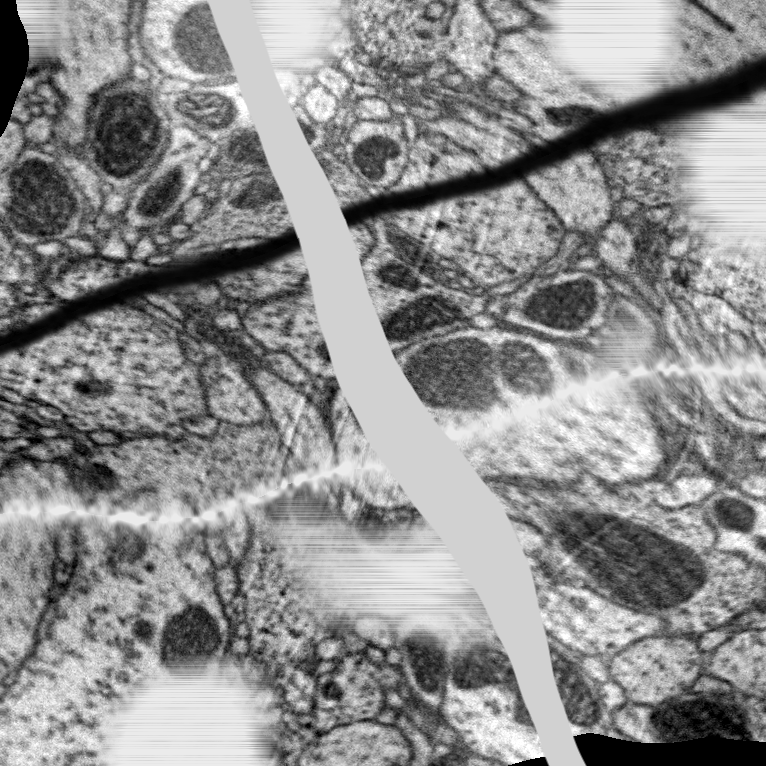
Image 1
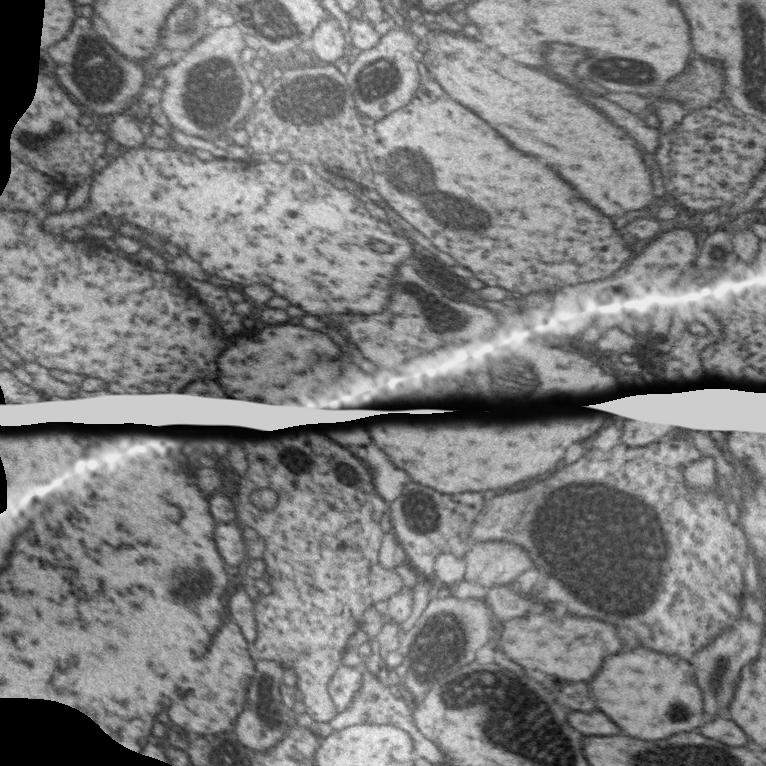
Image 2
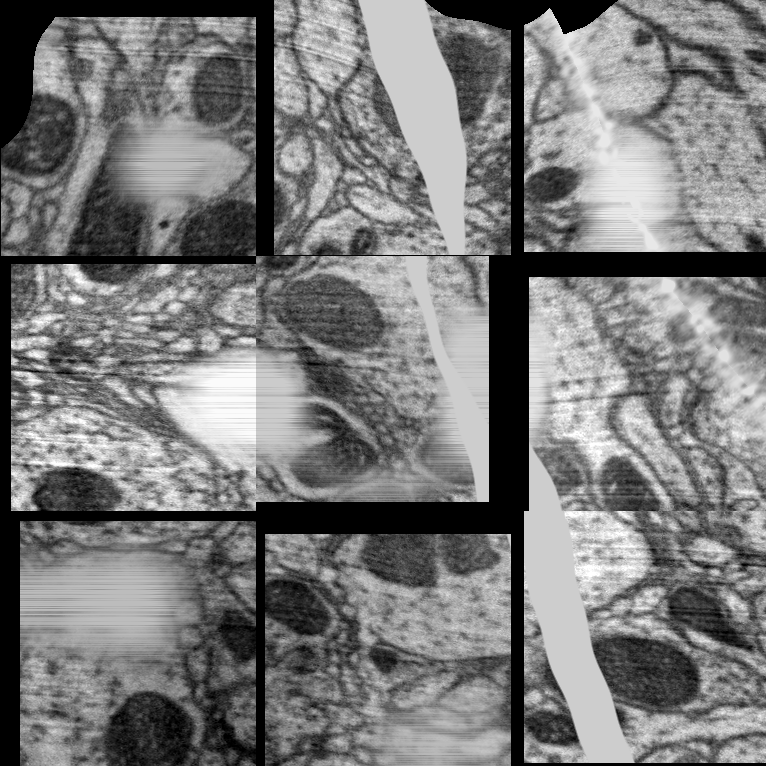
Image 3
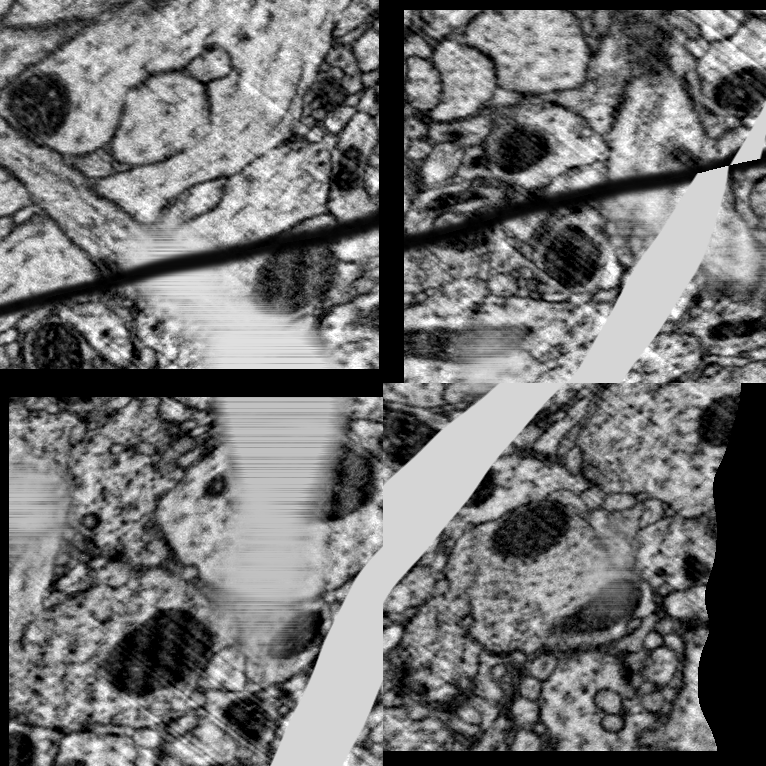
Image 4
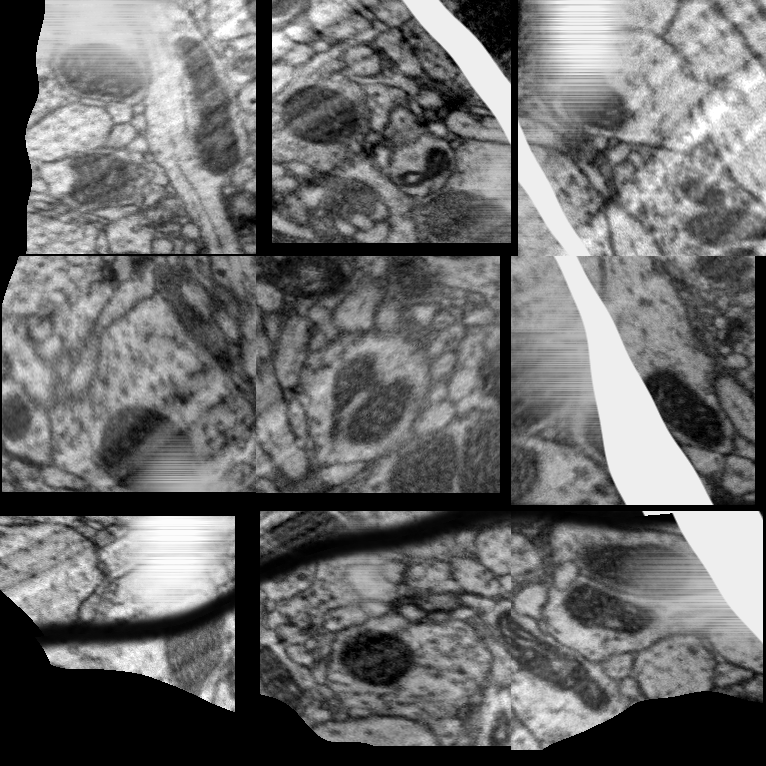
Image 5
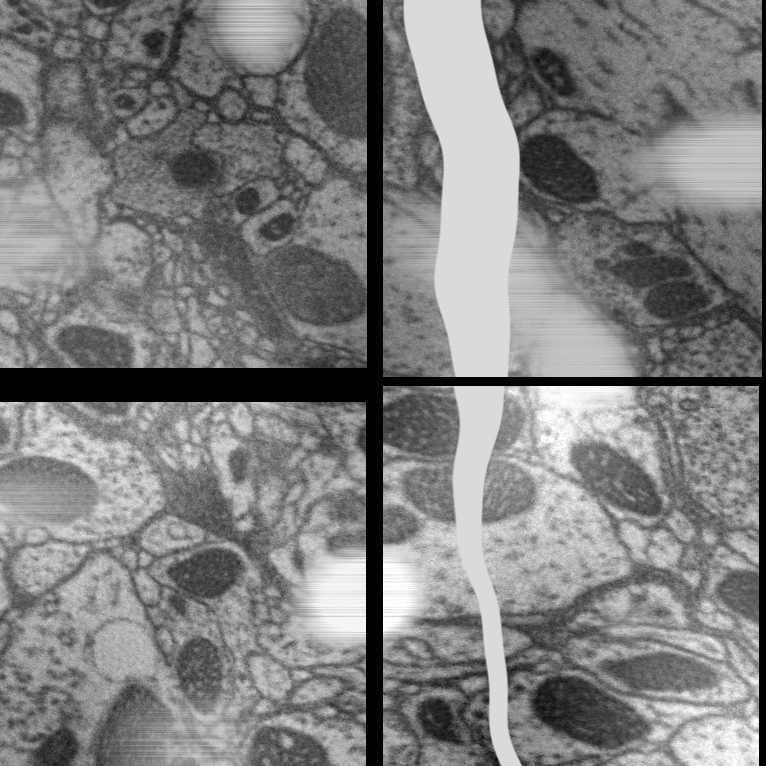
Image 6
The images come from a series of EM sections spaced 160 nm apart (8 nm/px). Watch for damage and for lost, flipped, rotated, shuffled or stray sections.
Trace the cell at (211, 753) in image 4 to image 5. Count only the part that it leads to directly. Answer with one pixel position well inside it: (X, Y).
(596, 621)

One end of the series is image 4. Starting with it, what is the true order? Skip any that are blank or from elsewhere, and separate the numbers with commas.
4, 2, 1, 3, 5, 6

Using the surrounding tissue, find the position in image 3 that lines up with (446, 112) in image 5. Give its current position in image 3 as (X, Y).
(372, 197)

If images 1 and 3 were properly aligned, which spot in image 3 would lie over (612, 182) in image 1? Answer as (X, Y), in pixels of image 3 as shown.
(614, 328)

